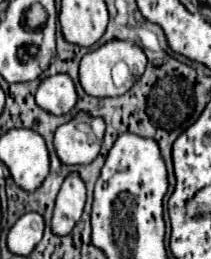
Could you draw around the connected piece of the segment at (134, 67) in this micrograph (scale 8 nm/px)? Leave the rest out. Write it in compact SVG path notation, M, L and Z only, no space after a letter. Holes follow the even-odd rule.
M112 39L104 45L100 45L98 49L94 51L88 51L82 61L80 61L80 85L82 89L88 93L88 95L94 95L94 97L116 97L116 95L122 95L126 93L132 83L142 75L146 67L146 55L142 51L142 47L138 47L136 43L132 41L124 41L124 39ZM118 63L126 63L128 65L128 71L130 71L130 77L124 81L124 85L116 85L114 83L114 77L112 77L112 69L118 65Z

